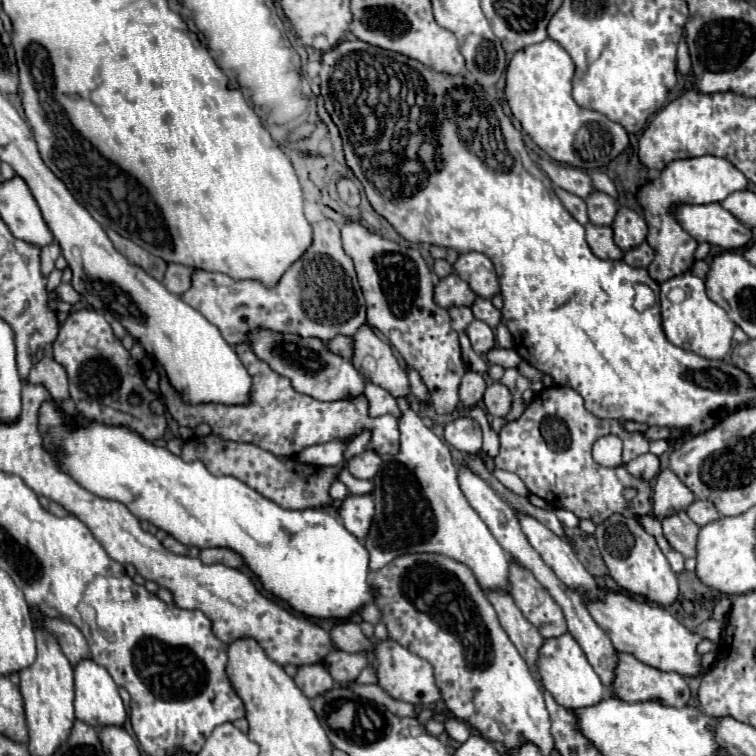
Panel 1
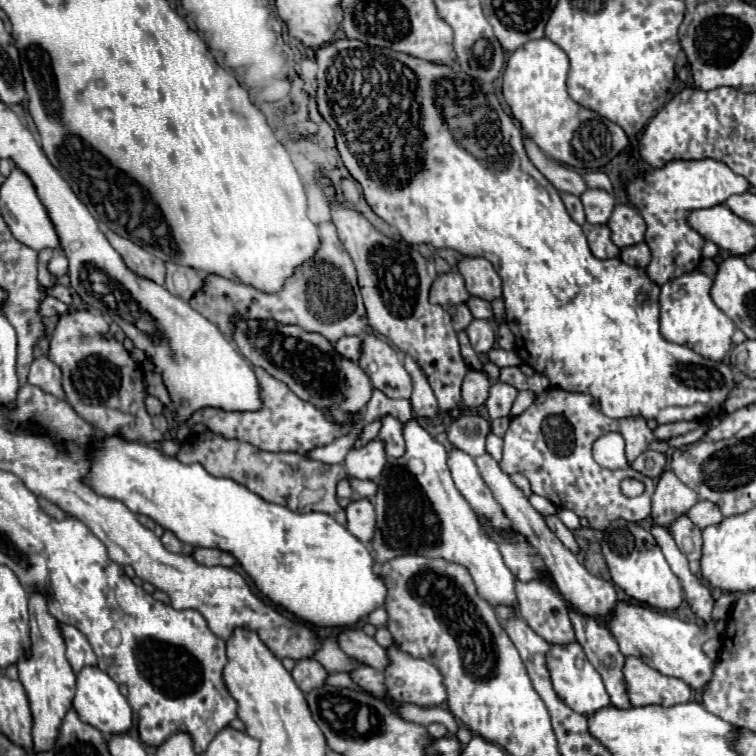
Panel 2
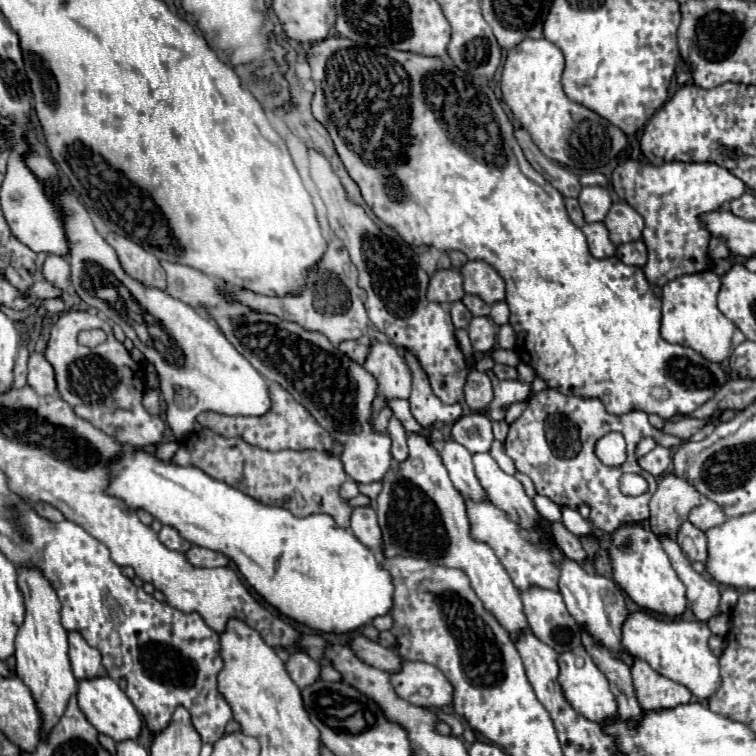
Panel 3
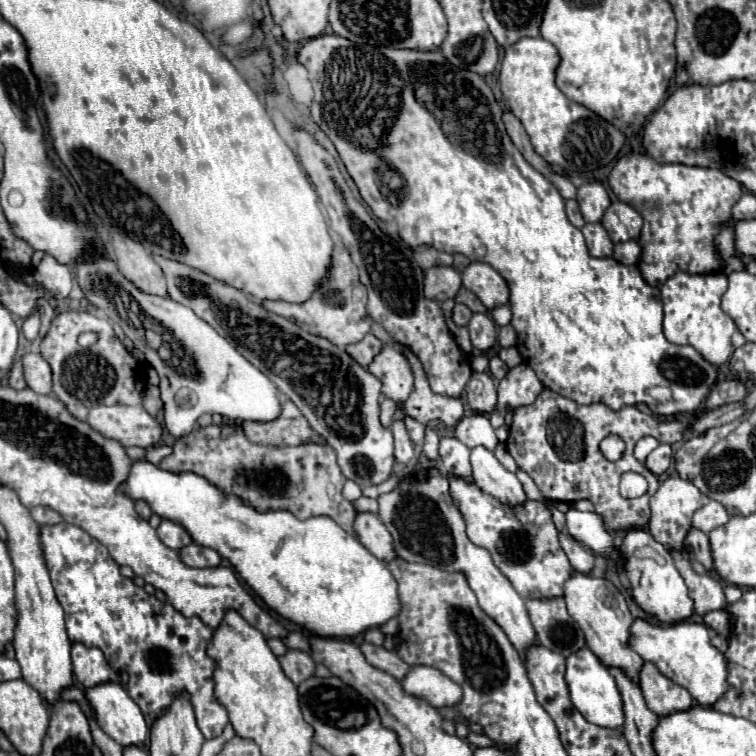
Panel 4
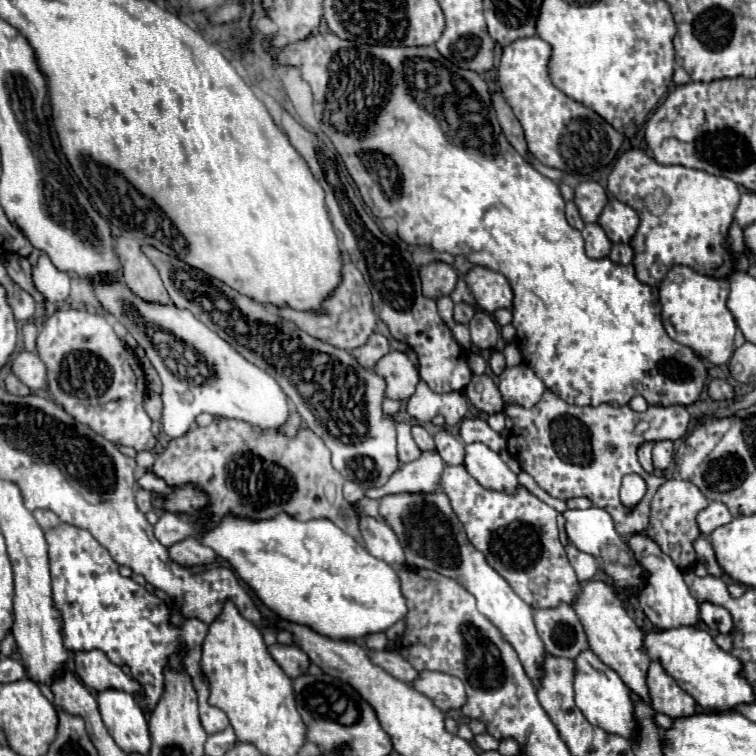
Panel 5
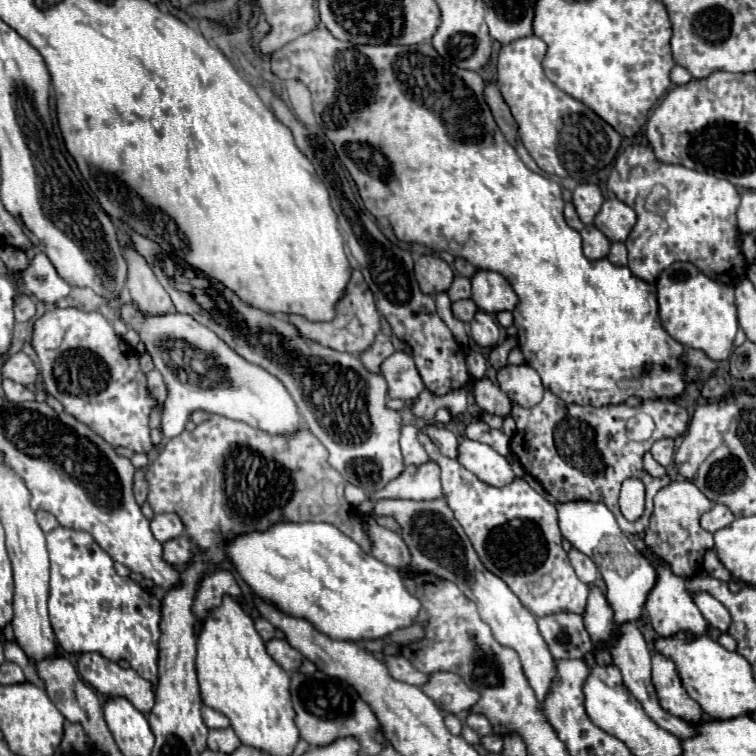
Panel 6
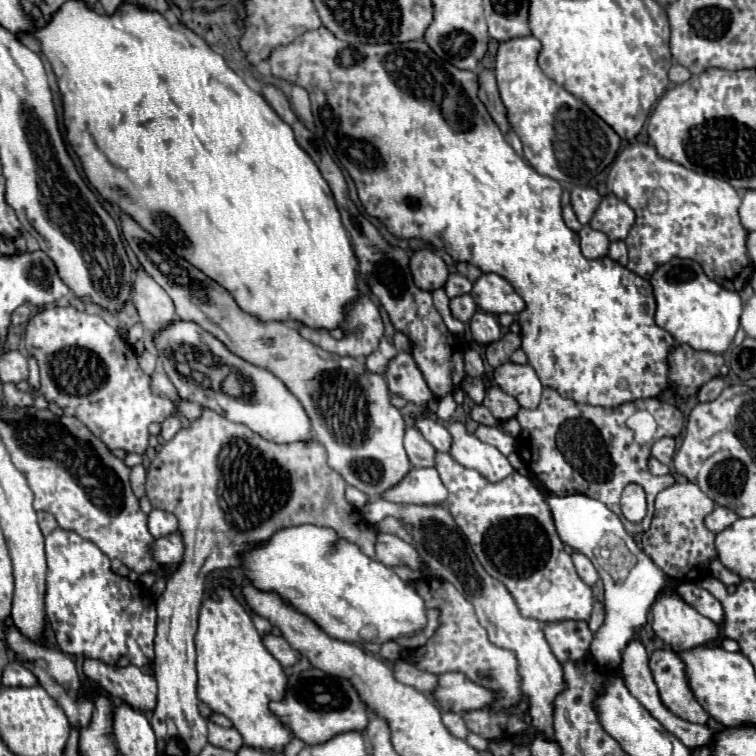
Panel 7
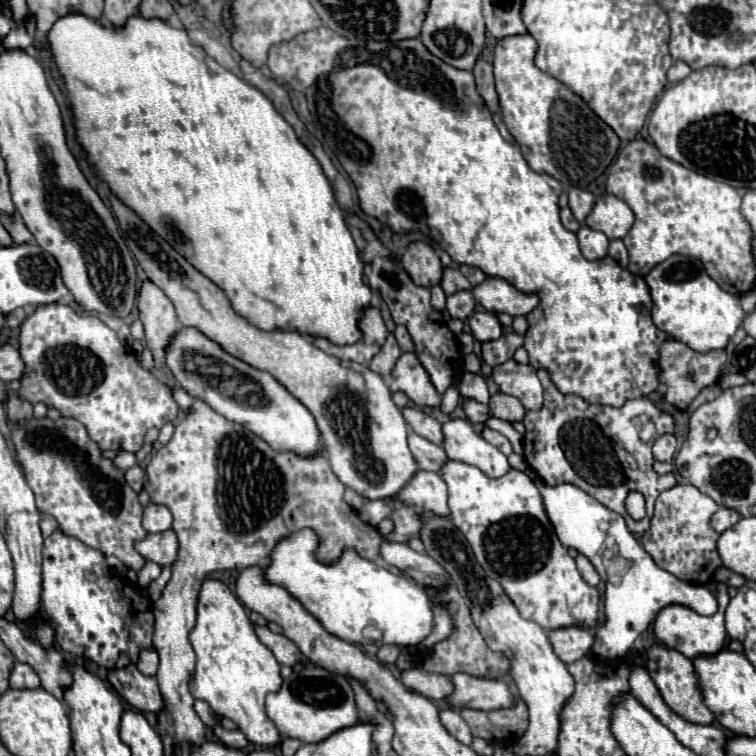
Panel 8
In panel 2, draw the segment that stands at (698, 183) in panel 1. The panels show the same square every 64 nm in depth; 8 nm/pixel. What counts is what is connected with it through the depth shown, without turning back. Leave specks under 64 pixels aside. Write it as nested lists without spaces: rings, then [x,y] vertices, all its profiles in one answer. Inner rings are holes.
[[[704,158],[704,160],[672,160],[664,168],[654,170],[650,174],[642,174],[634,178],[628,186],[630,202],[640,210],[648,230],[646,244],[650,246],[652,260],[646,268],[652,282],[658,286],[698,268],[702,260],[704,238],[686,224],[688,212],[696,208],[710,208],[716,204],[724,204],[728,196],[742,194],[748,190],[748,180],[740,174],[734,174],[724,162]]]

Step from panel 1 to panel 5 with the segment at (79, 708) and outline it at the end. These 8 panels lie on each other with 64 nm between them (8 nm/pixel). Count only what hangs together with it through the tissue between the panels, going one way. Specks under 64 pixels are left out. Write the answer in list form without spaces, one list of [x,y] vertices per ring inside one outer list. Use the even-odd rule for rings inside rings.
[[[102,690],[96,692],[96,702],[100,708],[102,722],[108,730],[108,734],[114,738],[114,742],[126,752],[138,752],[148,754],[150,750],[150,732],[148,732],[148,720],[140,706],[136,704],[134,696],[122,690]]]

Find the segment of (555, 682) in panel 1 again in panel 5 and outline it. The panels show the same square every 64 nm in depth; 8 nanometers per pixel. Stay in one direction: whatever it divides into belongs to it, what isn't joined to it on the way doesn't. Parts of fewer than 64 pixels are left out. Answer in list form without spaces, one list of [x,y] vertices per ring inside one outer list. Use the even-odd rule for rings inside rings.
[[[592,650],[580,652],[574,660],[574,692],[576,692],[576,706],[582,710],[586,720],[606,732],[620,734],[624,738],[632,738],[638,730],[636,720],[632,720],[632,700],[626,684],[620,680],[620,676],[608,668]]]

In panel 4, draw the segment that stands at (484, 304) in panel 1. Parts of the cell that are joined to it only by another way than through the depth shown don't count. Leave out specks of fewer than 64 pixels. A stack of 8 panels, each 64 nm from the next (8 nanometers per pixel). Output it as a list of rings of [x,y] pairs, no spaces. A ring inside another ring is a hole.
[[[462,288],[460,290],[460,294],[456,296],[456,302],[462,302],[462,304],[466,304],[472,312],[488,312],[488,308],[484,308],[484,304],[470,292],[470,290],[466,290],[466,288]]]

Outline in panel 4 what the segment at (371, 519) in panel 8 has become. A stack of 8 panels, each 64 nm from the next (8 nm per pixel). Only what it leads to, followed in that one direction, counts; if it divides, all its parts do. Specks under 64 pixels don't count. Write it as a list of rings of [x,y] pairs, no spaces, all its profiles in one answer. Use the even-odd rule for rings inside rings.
[[[438,468],[420,472],[420,480],[404,480],[400,488],[380,496],[378,504],[378,516],[392,536],[398,558],[408,562],[424,562],[448,572],[464,572],[480,608],[506,632],[508,640],[514,644],[520,656],[524,656],[528,646],[538,642],[524,598],[514,590],[500,568],[496,568],[490,552],[468,540],[466,524],[456,502],[452,500],[448,478]]]

